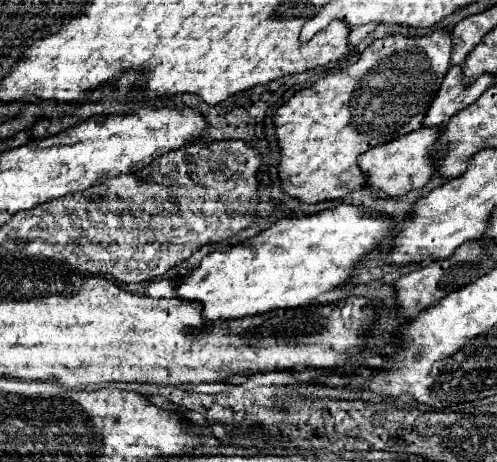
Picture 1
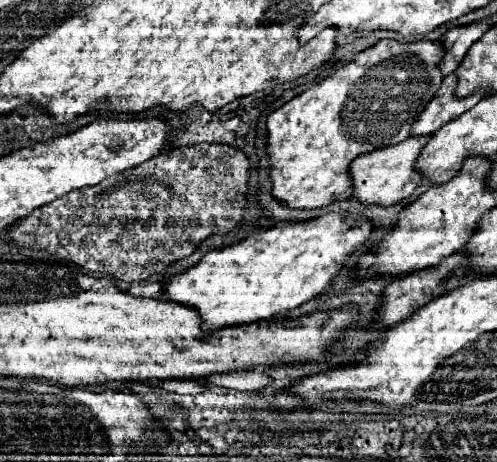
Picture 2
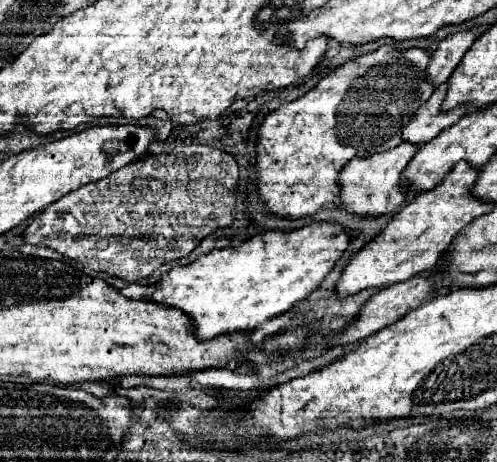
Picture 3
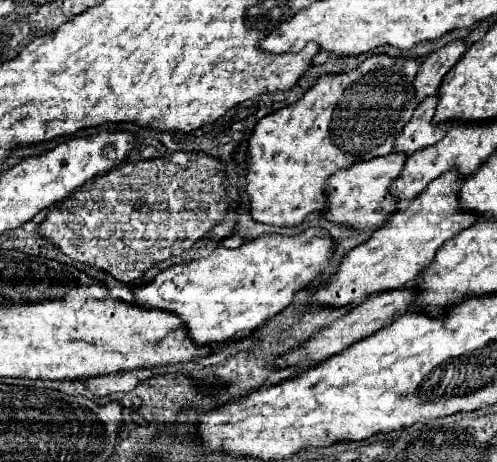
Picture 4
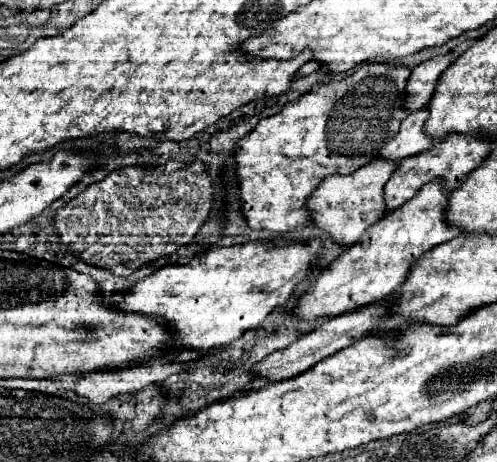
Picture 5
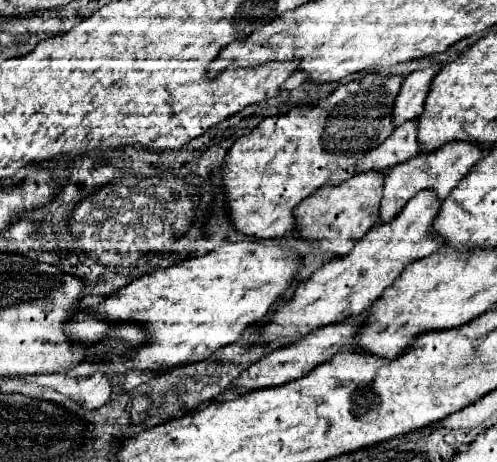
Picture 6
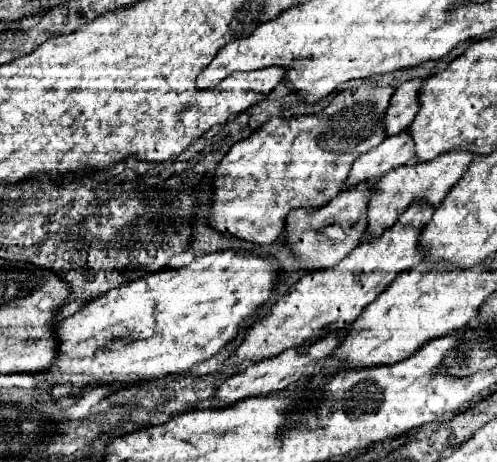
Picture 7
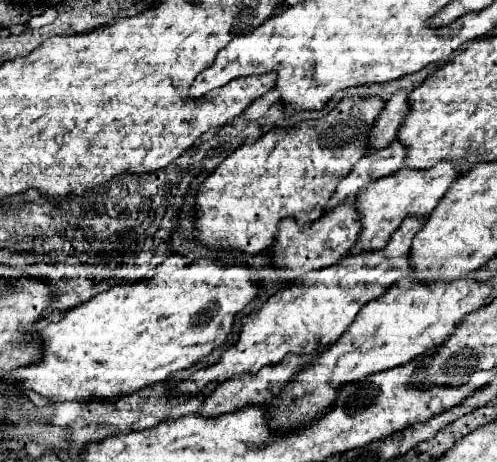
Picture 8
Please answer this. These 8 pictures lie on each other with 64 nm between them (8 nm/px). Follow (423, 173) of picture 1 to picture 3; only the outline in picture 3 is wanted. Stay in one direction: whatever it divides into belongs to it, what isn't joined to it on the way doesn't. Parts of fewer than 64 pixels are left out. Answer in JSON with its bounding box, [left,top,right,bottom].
[338,144,418,218]

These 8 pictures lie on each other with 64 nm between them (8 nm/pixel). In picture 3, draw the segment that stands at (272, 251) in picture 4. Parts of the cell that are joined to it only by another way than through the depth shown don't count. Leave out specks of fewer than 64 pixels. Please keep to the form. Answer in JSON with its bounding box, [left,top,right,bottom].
[148,222,350,340]

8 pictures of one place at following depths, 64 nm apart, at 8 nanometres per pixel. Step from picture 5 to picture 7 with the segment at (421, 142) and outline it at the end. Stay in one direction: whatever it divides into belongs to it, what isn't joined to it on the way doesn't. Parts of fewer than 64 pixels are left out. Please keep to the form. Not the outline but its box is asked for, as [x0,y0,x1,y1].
[342,132,414,190]

